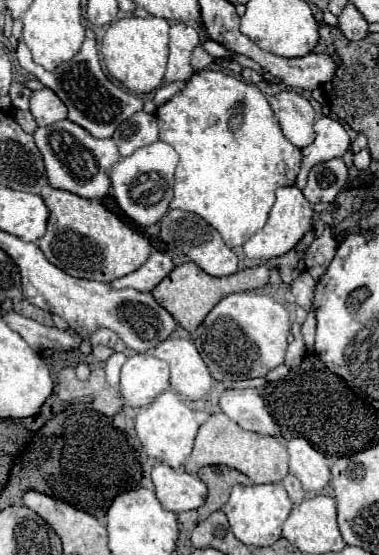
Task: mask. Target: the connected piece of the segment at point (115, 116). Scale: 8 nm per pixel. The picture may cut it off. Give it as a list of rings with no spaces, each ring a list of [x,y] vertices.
[[[83,22],[83,24],[85,24],[85,42],[83,42],[81,50],[69,62],[63,62],[61,66],[57,66],[53,72],[47,72],[43,66],[35,64],[33,58],[31,58],[29,48],[23,42],[17,44],[17,60],[19,60],[21,68],[25,68],[33,76],[37,76],[37,80],[41,84],[51,88],[63,100],[63,104],[69,108],[69,116],[67,118],[71,122],[83,126],[95,138],[109,138],[109,136],[113,136],[115,128],[123,120],[127,120],[129,116],[133,116],[135,112],[139,112],[143,108],[143,100],[139,100],[131,92],[115,86],[103,74],[101,64],[99,64],[97,44],[95,44],[95,32],[93,32],[93,28],[87,22]]]

